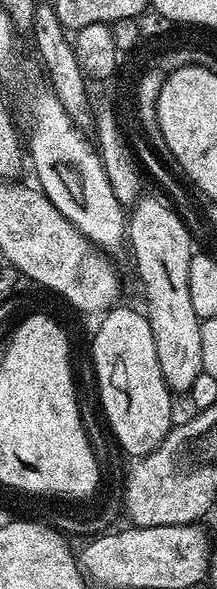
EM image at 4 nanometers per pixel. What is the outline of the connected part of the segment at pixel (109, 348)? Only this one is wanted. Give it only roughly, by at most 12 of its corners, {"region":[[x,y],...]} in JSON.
{"region":[[113,306],[93,336],[101,408],[132,458],[175,423],[144,311]]}

